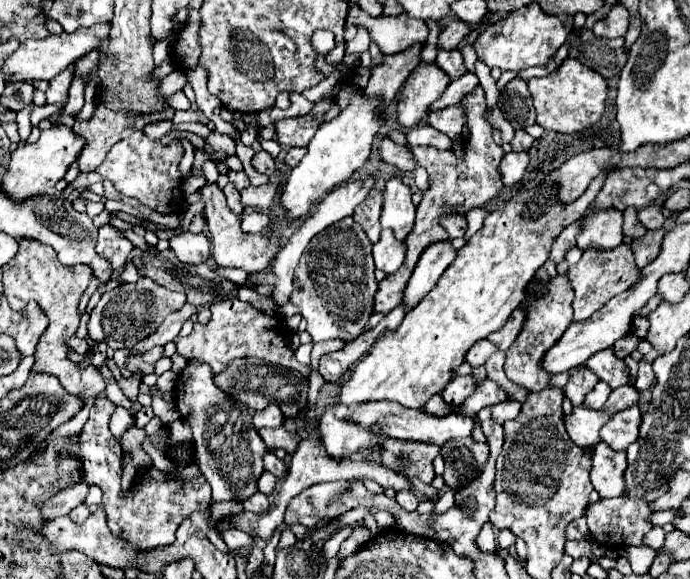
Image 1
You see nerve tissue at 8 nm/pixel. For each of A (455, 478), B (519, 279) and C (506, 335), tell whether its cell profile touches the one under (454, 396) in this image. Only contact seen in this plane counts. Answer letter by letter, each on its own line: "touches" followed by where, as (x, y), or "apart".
A: apart
B: touches (445, 386)
C: apart

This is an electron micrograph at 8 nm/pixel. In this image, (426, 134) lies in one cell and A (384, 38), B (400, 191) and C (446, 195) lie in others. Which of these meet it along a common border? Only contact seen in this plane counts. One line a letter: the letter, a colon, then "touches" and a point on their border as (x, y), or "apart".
A: apart
B: apart
C: touches (432, 146)

